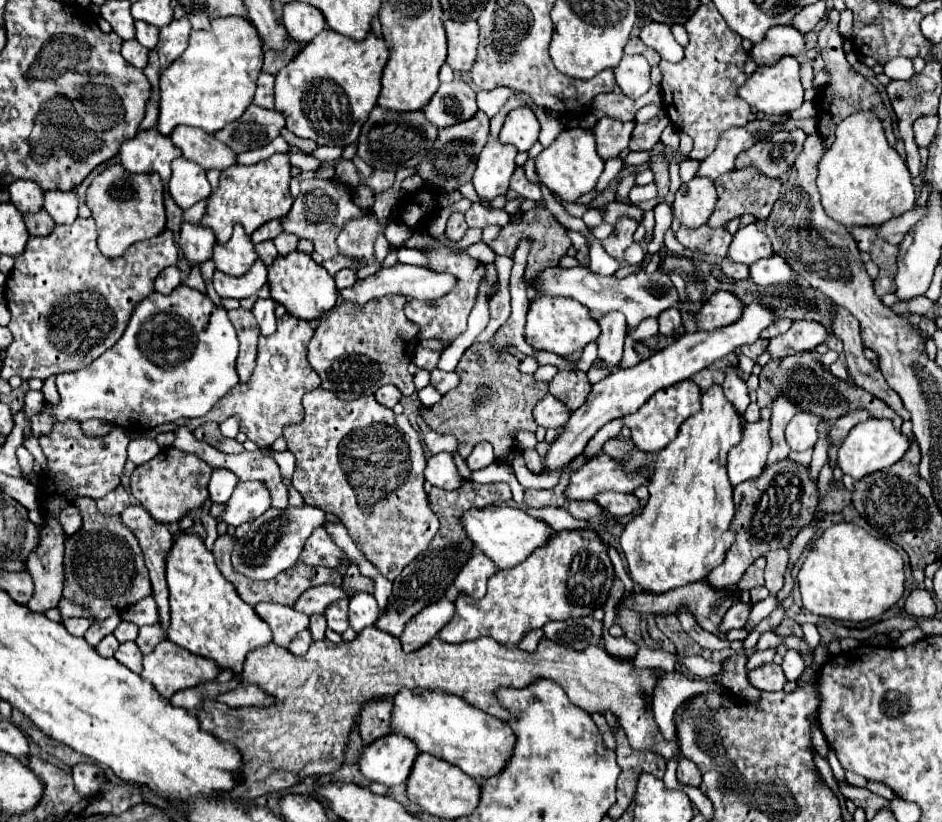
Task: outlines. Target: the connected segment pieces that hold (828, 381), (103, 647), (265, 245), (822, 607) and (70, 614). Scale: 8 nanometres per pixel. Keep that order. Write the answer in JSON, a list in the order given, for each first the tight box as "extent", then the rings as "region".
[{"extent":[756,350,902,430],"region":[[[810,350],[796,352],[792,356],[786,356],[784,360],[770,360],[760,372],[760,386],[756,392],[758,392],[760,408],[772,406],[772,402],[778,396],[788,396],[788,400],[792,400],[800,410],[818,416],[826,424],[836,422],[840,416],[856,410],[856,408],[864,408],[870,412],[870,416],[880,416],[880,418],[892,420],[896,430],[900,430],[900,426],[902,426],[902,418],[892,408],[888,408],[882,400],[874,398],[870,392],[862,390],[860,386],[856,386],[848,380],[836,378],[828,368],[824,368],[816,360],[816,356]]]},{"extent":[96,634,120,658],"region":[[[108,634],[98,646],[96,646],[96,650],[98,650],[98,654],[100,656],[106,656],[106,658],[110,658],[110,656],[114,656],[114,652],[116,652],[116,648],[120,646],[120,642],[112,636],[112,634]]]},{"extent":[256,240,278,266],"region":[[[270,240],[268,242],[262,242],[262,244],[256,244],[256,252],[264,260],[266,266],[270,266],[278,258],[278,250],[276,250],[276,246]]]},{"extent":[798,522,904,622],"region":[[[838,522],[822,532],[798,570],[802,604],[816,616],[838,622],[864,622],[878,618],[904,592],[902,556],[886,542],[852,522]]]},{"extent":[58,598,90,622],"region":[[[62,598],[62,600],[60,600],[58,610],[60,610],[62,622],[64,622],[64,620],[68,620],[68,618],[74,618],[74,616],[84,616],[84,618],[88,618],[88,620],[90,620],[90,616],[88,616],[88,612],[86,612],[84,608],[76,606],[76,602],[72,602],[72,604],[70,604],[70,600],[66,600],[66,598]]]}]

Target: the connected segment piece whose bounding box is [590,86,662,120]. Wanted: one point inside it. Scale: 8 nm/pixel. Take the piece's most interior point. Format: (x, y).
(619, 106)

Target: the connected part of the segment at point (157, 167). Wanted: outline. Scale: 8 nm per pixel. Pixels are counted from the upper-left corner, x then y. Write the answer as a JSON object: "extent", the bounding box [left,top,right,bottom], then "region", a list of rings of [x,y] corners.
{"extent":[120,128,182,182],"region":[[[156,128],[140,130],[134,138],[124,140],[120,146],[120,162],[128,172],[156,172],[166,182],[170,178],[170,164],[182,156],[168,136],[162,136]]]}

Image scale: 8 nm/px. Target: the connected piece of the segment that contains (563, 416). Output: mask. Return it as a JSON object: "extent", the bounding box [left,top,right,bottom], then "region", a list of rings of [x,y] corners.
{"extent":[534,394,572,432],"region":[[[548,394],[544,396],[544,400],[540,400],[540,404],[536,404],[534,412],[534,420],[538,426],[544,428],[556,428],[558,432],[562,432],[564,424],[568,424],[568,416],[572,414],[560,400],[556,400],[556,396]]]}

